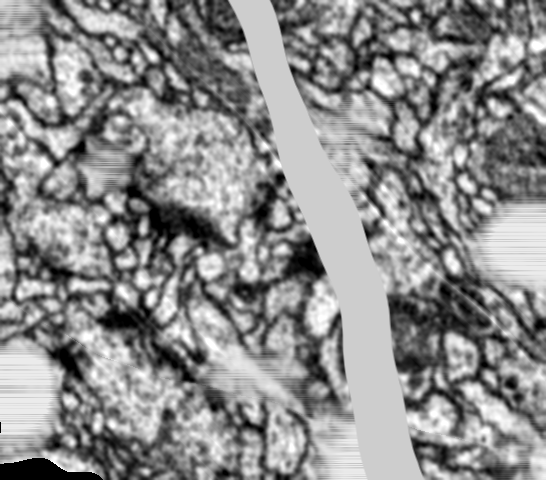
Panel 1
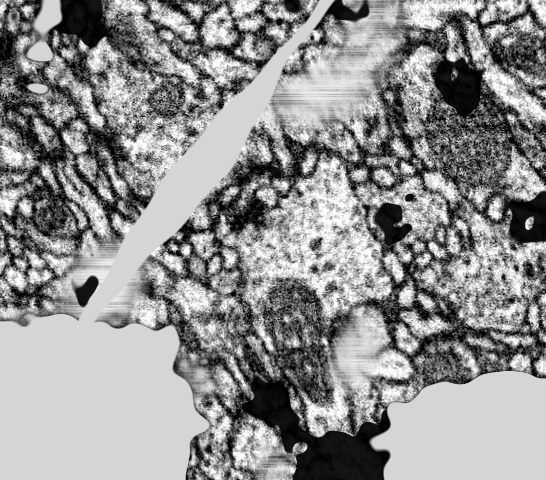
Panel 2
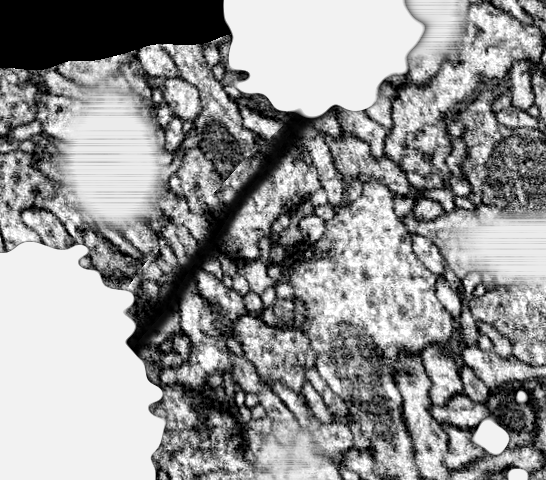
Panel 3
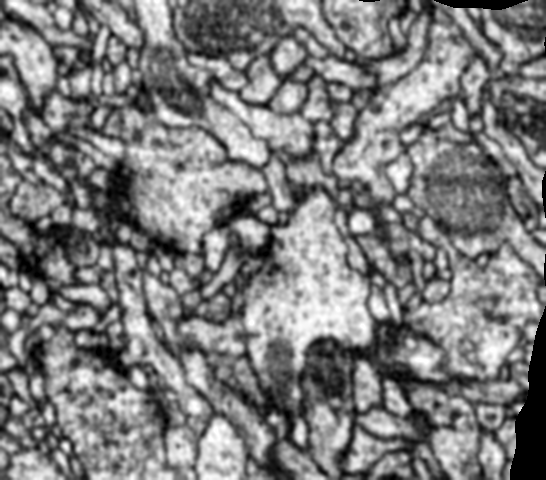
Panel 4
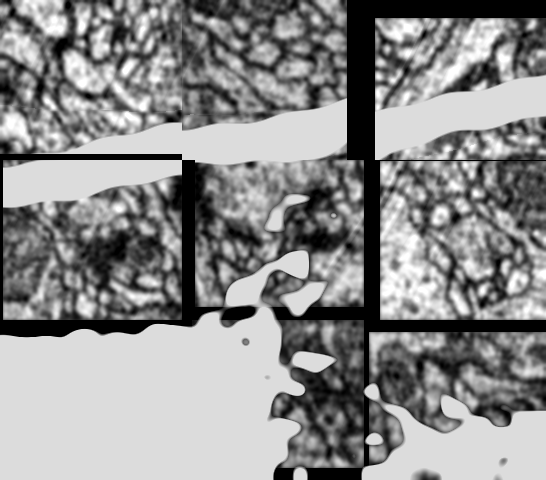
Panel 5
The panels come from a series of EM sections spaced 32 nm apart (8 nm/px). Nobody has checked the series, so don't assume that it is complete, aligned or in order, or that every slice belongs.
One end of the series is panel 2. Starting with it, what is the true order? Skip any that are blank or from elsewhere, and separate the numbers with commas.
2, 3, 5, 4, 1

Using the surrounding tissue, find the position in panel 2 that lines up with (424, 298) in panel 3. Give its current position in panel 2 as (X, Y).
(368, 263)

